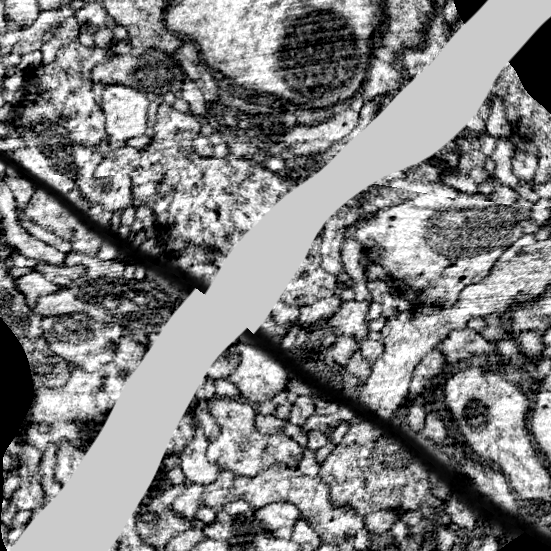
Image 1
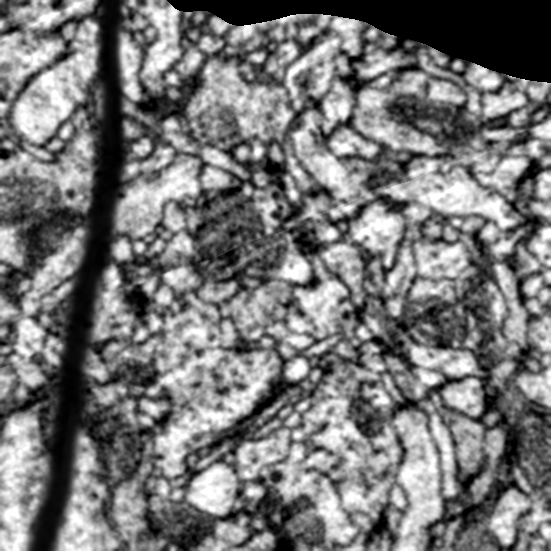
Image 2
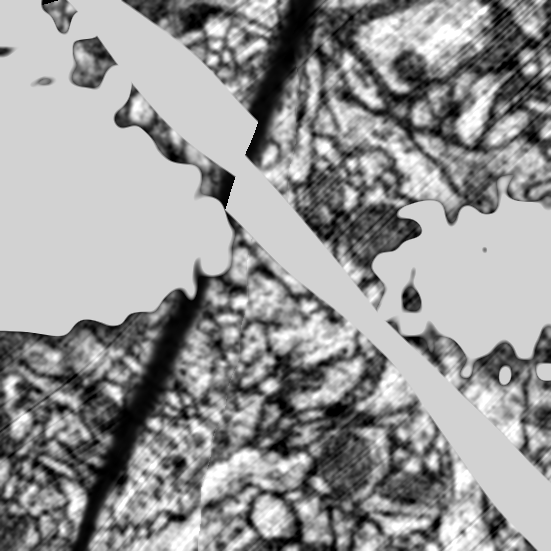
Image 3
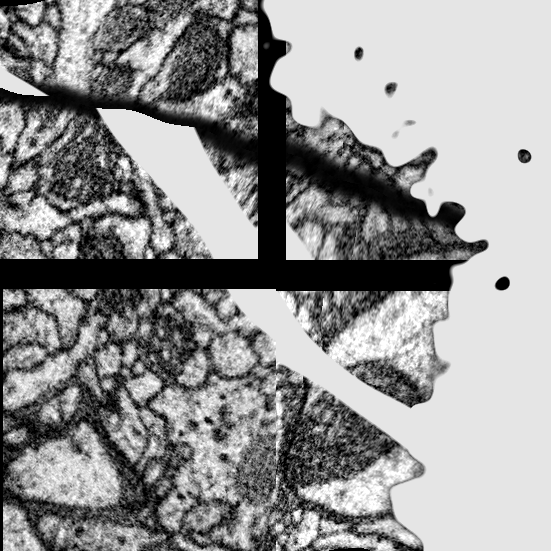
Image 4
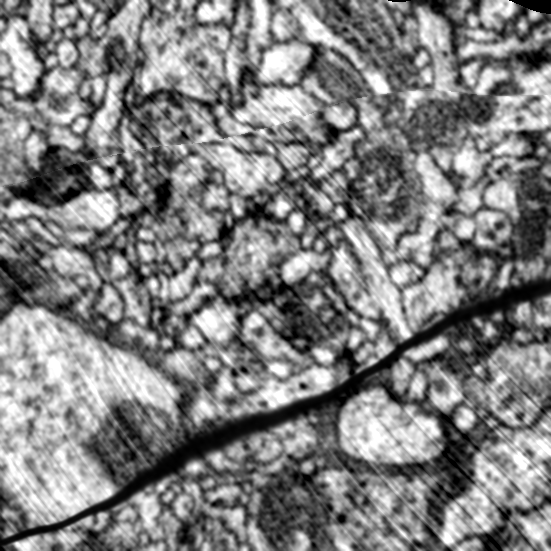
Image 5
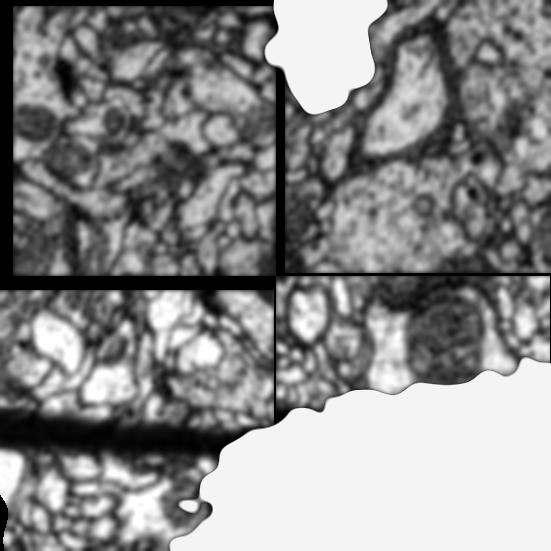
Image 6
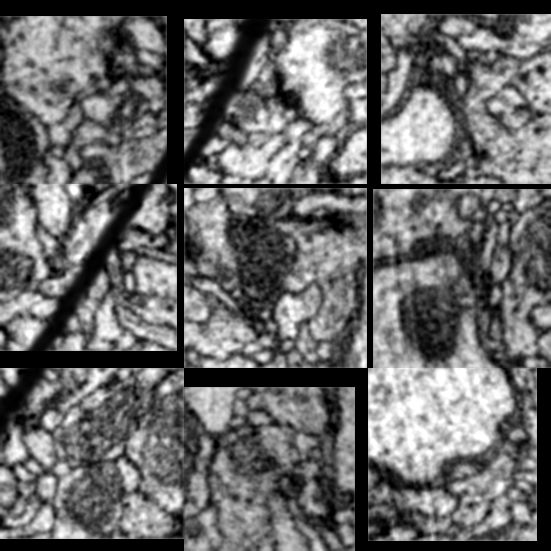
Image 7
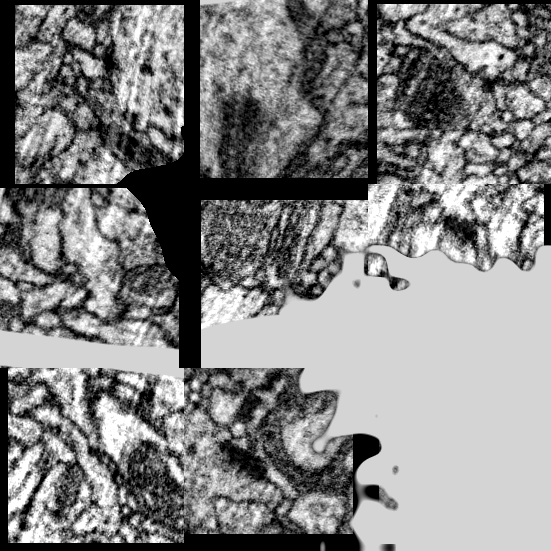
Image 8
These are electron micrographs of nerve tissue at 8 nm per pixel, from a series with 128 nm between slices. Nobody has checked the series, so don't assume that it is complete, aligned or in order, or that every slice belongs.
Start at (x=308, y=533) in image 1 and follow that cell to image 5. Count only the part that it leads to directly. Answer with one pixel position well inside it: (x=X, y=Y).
(x=468, y=200)

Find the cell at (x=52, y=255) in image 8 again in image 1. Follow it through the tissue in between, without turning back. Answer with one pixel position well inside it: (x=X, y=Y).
(x=33, y=284)

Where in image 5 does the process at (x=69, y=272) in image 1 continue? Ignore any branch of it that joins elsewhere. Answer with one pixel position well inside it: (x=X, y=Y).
(x=177, y=54)

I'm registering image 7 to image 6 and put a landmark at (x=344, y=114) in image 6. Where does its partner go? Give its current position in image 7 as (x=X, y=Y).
(x=336, y=120)

